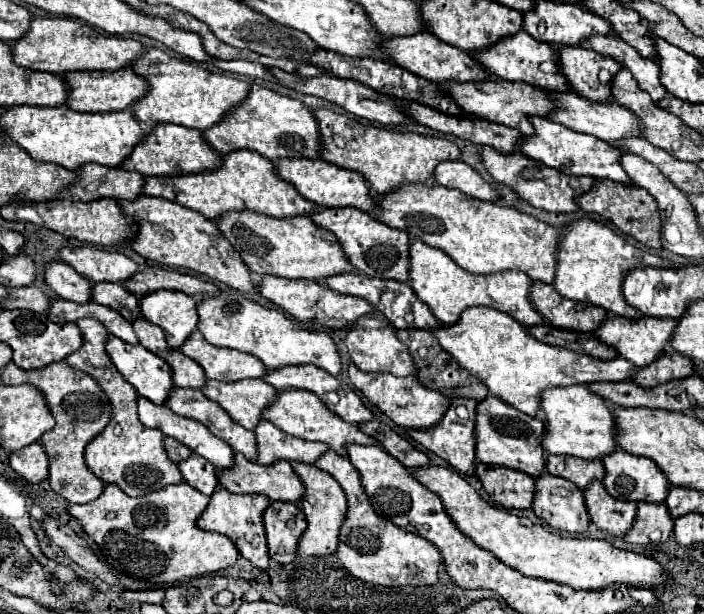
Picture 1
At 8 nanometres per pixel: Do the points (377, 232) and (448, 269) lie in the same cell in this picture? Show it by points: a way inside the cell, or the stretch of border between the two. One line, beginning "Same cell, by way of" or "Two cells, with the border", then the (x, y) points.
Two cells, with the border (408, 282), (410, 271), (409, 243), (411, 239)

